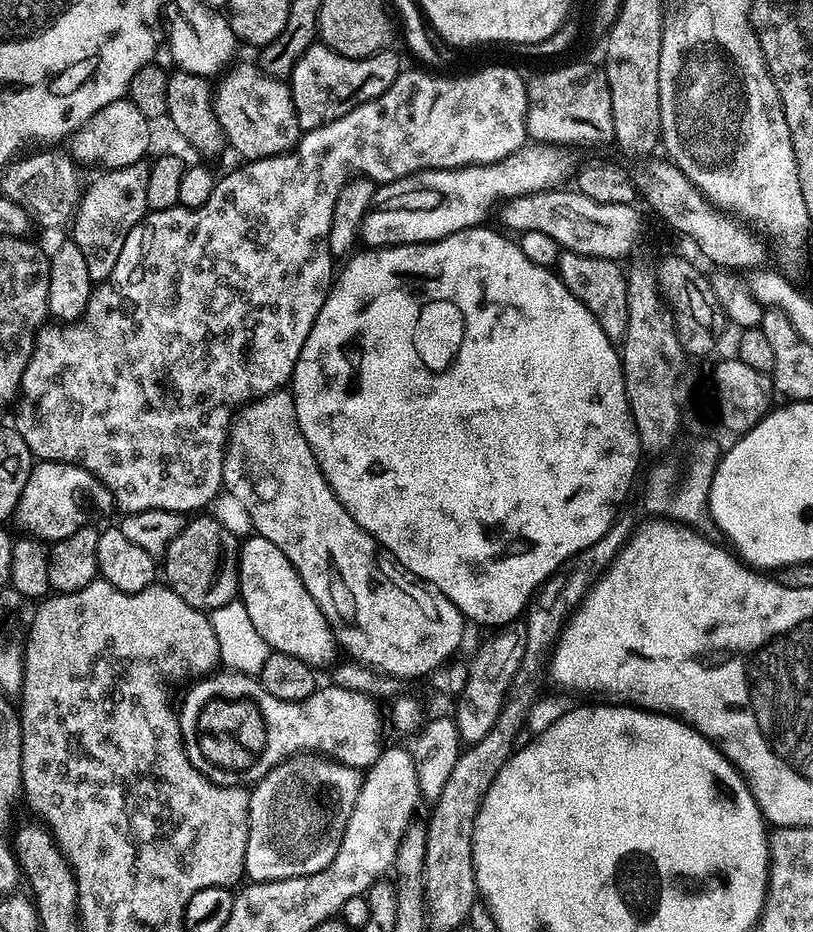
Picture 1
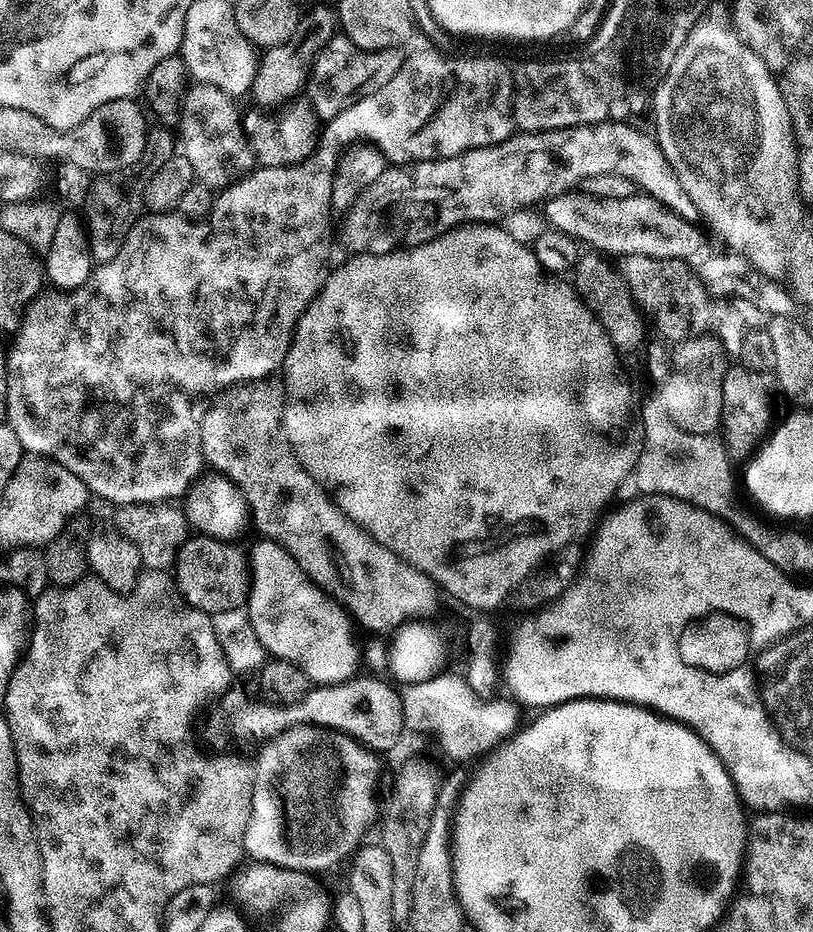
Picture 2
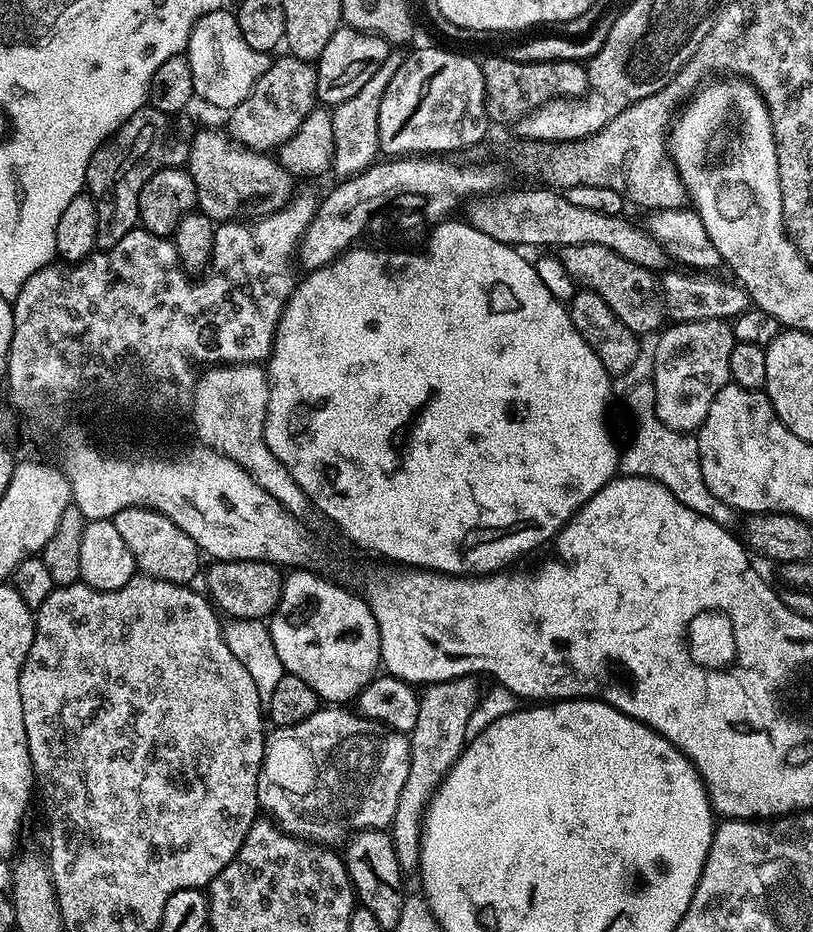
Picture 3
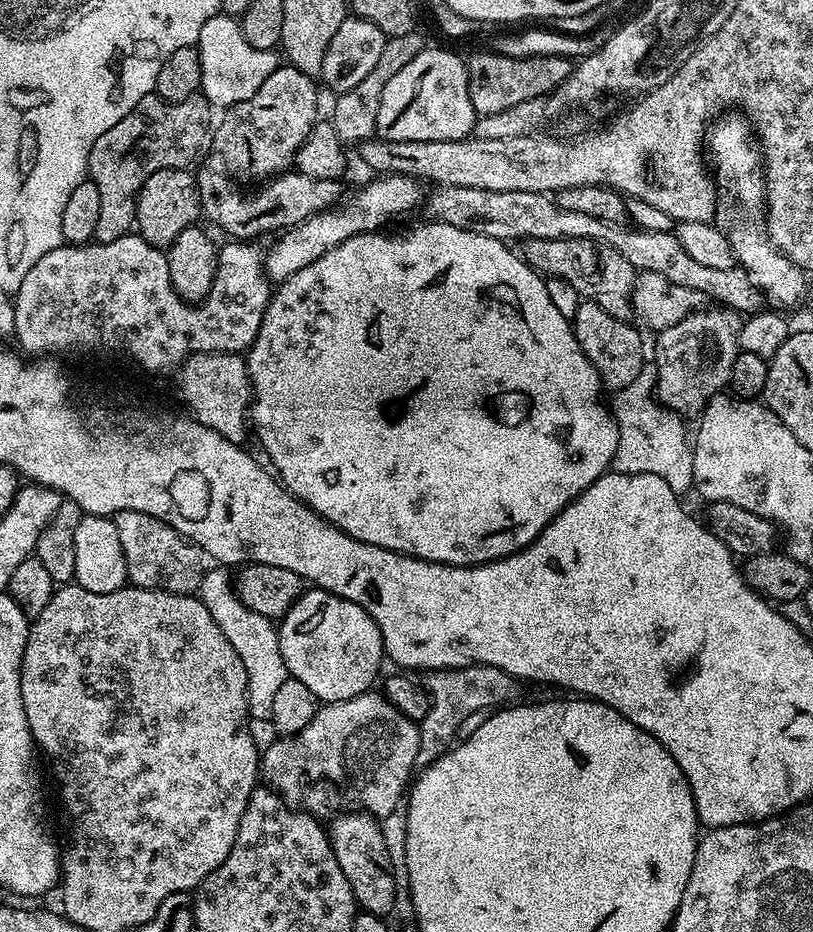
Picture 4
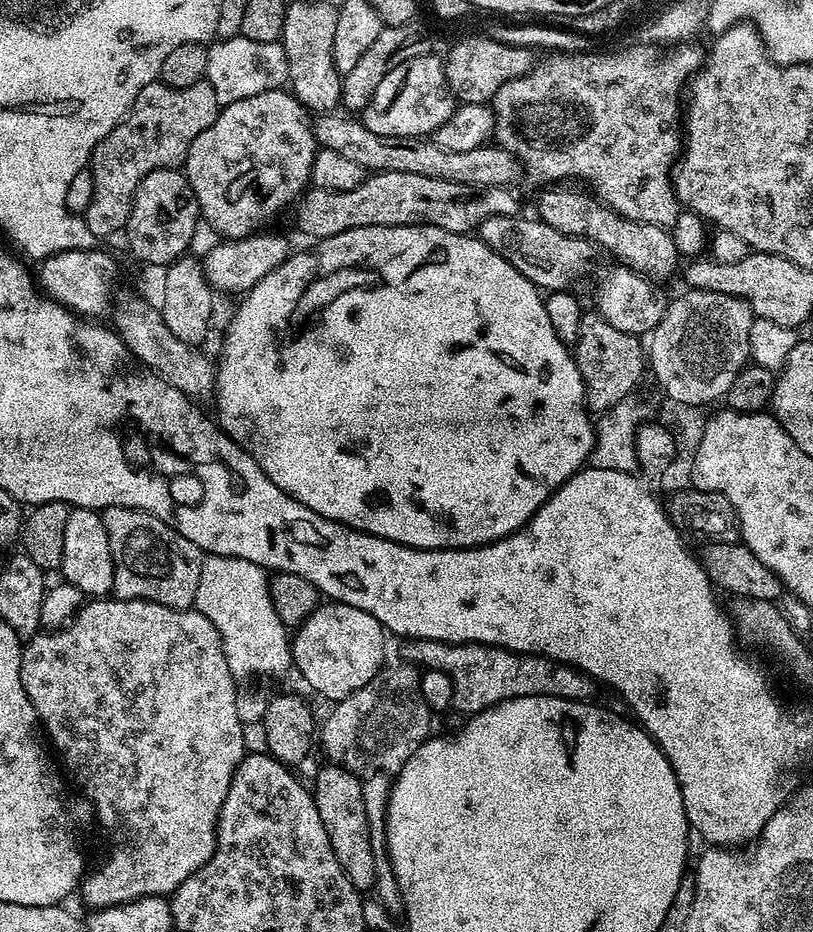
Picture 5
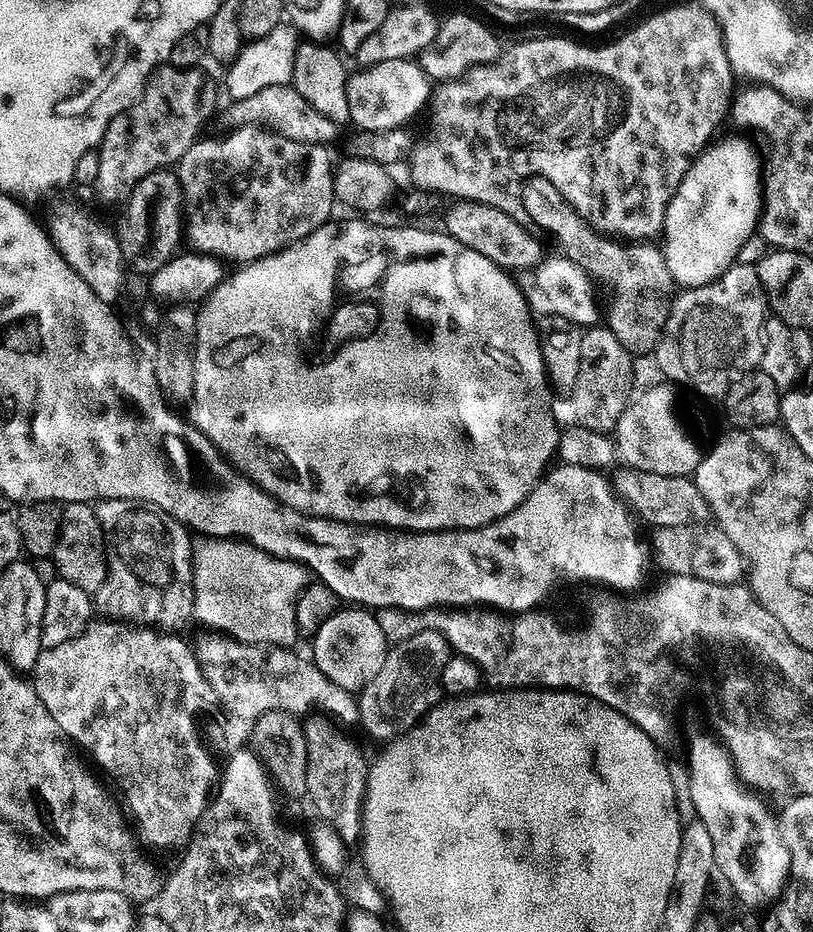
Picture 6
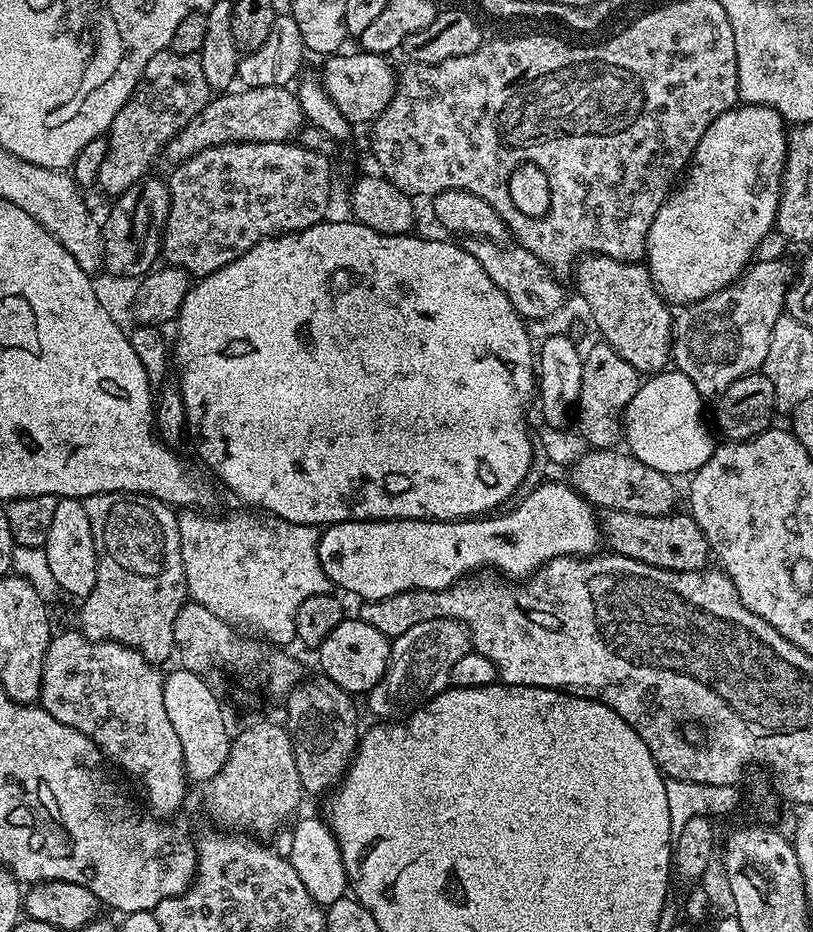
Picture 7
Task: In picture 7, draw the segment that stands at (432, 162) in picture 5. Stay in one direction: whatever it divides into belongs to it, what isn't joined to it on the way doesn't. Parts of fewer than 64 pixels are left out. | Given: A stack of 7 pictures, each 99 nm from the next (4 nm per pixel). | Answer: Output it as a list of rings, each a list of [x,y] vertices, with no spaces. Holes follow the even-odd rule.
[[[266,86],[265,88],[245,88],[228,90],[217,98],[209,99],[205,108],[169,142],[166,149],[169,165],[175,166],[188,160],[207,148],[221,148],[224,144],[249,144],[250,142],[291,141],[304,127],[306,121],[302,106],[291,87]]]

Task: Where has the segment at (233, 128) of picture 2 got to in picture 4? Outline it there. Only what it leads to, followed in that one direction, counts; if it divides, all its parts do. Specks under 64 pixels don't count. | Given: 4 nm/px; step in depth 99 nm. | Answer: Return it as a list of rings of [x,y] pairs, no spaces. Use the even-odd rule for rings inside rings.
[[[219,167],[204,168],[195,173],[196,185],[200,191],[200,210],[209,216],[228,238],[245,242],[260,238],[266,232],[280,234],[298,226],[306,218],[334,208],[345,195],[346,188],[340,180],[330,178],[309,178],[295,170],[280,173],[261,183],[257,192],[243,192],[241,185]]]

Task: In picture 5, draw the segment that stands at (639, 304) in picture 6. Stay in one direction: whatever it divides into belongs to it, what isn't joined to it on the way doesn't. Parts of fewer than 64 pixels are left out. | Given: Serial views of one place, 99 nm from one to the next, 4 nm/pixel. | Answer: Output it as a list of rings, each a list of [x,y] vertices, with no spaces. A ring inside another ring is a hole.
[[[552,186],[549,192],[544,192],[536,200],[535,215],[539,219],[545,220],[550,226],[554,226],[554,230],[562,230],[562,234],[570,234],[577,236],[583,240],[588,240],[596,245],[597,249],[609,252],[612,256],[617,256],[619,263],[623,267],[631,268],[633,271],[643,273],[648,278],[664,280],[676,268],[676,260],[678,261],[678,253],[676,243],[669,229],[662,226],[650,226],[646,222],[634,222],[630,218],[626,218],[622,214],[618,214],[614,210],[610,210],[607,204],[596,199],[595,196],[584,192],[571,192],[568,186]]]

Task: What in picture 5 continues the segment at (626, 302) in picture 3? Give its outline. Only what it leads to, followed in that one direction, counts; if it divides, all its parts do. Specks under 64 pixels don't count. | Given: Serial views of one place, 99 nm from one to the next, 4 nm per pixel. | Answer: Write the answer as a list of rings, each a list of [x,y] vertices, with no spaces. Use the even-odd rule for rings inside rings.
[[[531,215],[495,216],[486,218],[478,229],[478,239],[494,254],[506,258],[518,274],[522,274],[532,284],[548,292],[562,292],[571,289],[571,284],[584,280],[596,268],[596,245],[570,234],[562,234],[562,230],[554,230],[545,220],[533,218]]]

